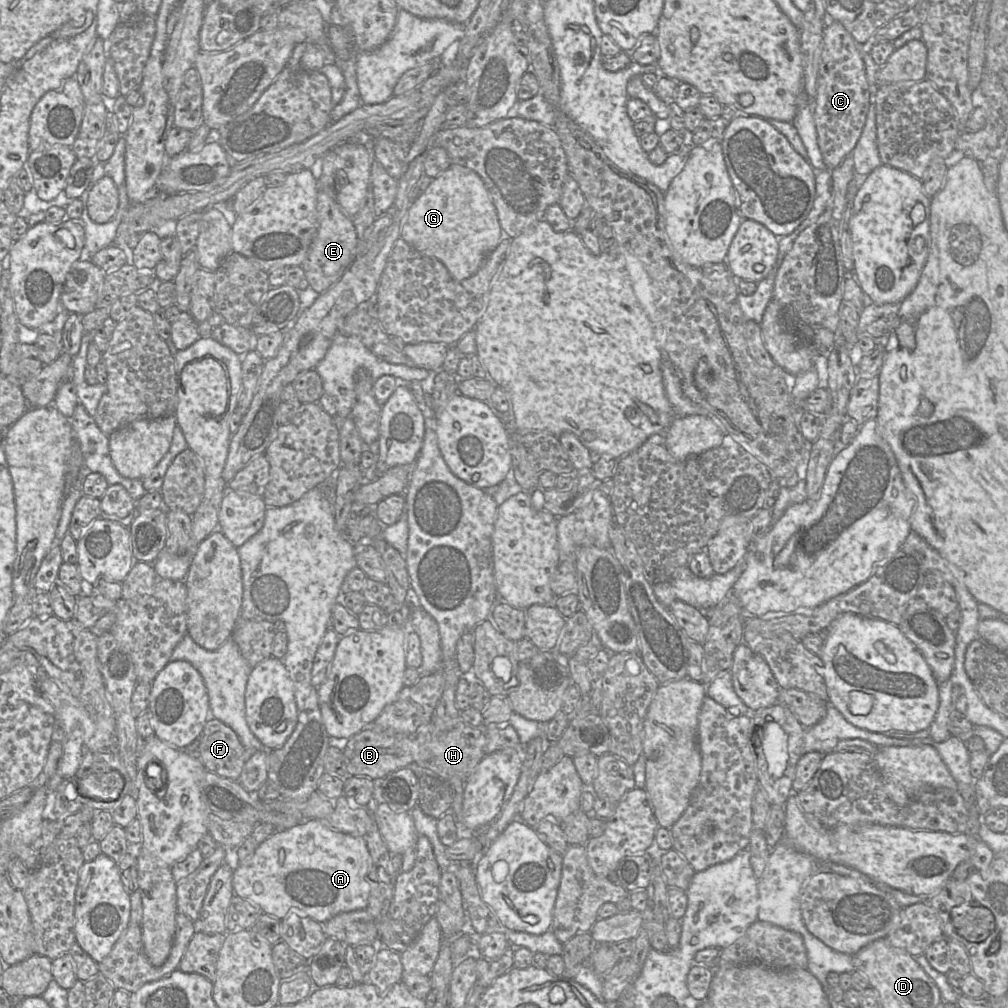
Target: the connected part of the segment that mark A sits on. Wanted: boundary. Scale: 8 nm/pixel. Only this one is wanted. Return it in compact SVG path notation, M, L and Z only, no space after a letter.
M310 819L291 828L276 829L259 843L253 855L234 869L232 886L235 895L256 904L265 914L282 920L294 912L324 923L339 913L367 907L370 893L367 875L371 866L372 858L364 837L342 833L320 820Z

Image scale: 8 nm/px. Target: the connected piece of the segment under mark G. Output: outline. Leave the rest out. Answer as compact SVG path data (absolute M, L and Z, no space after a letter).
M452 164L410 206L400 237L418 252L441 261L454 280L462 281L479 270L505 236L482 178L467 167Z

